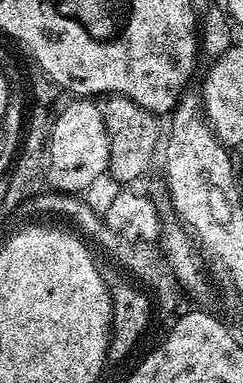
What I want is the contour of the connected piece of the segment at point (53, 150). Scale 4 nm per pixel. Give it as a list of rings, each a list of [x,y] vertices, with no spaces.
[[[85,96],[69,101],[73,102],[67,103],[65,107],[62,105],[56,111],[47,143],[47,163],[49,162],[49,167],[46,168],[45,174],[43,173],[43,178],[54,191],[60,191],[62,194],[80,195],[88,188],[88,185],[91,180],[95,179],[95,176],[108,171],[109,137],[107,136],[105,121],[101,115],[101,106],[98,103],[93,103],[96,101],[90,100]]]

